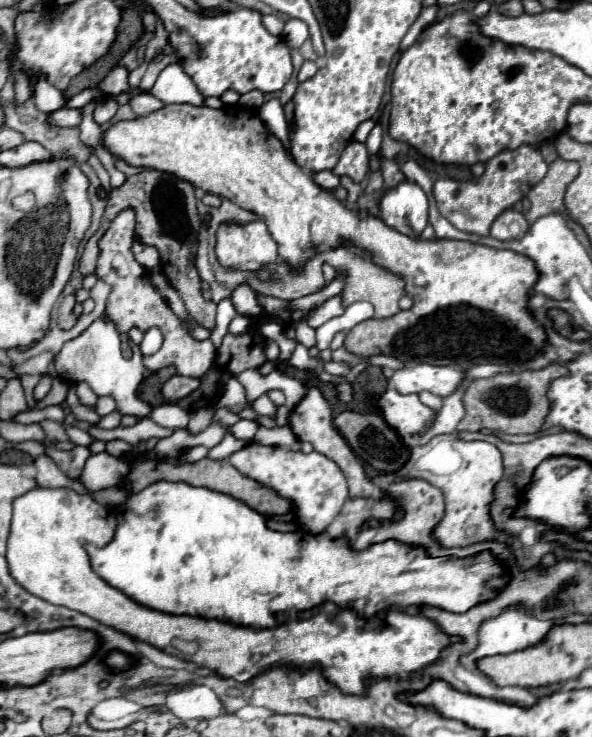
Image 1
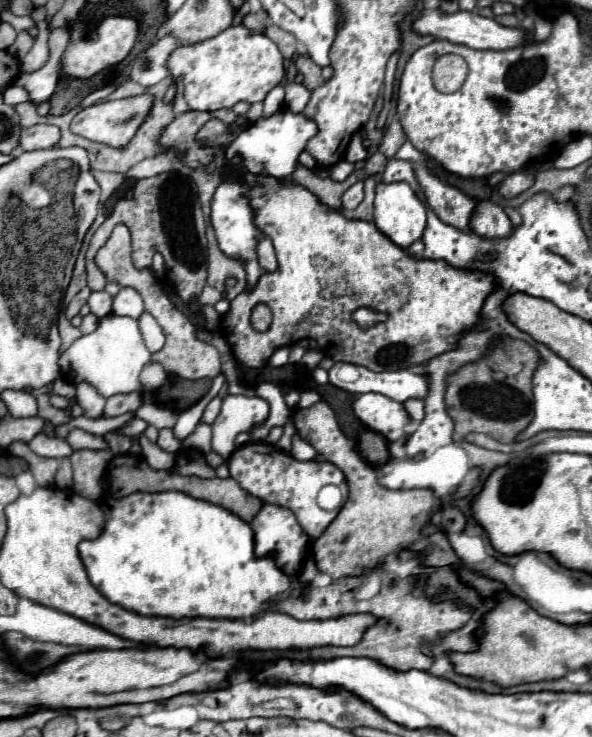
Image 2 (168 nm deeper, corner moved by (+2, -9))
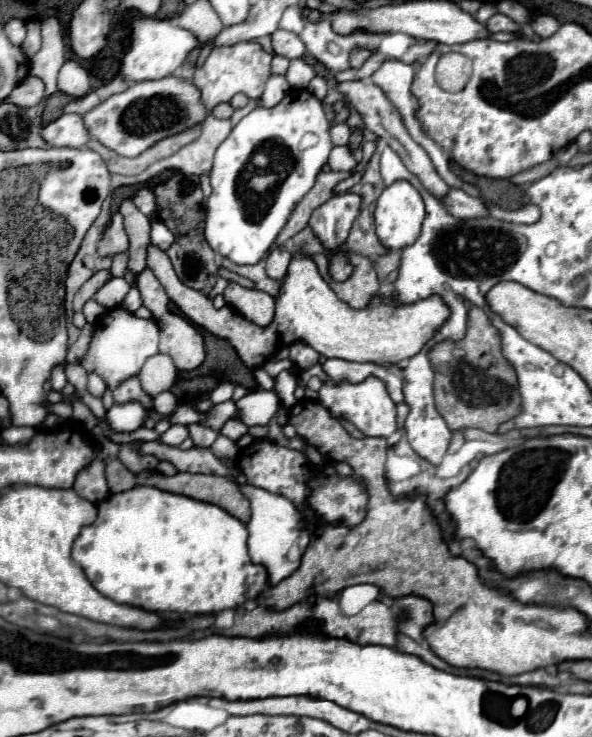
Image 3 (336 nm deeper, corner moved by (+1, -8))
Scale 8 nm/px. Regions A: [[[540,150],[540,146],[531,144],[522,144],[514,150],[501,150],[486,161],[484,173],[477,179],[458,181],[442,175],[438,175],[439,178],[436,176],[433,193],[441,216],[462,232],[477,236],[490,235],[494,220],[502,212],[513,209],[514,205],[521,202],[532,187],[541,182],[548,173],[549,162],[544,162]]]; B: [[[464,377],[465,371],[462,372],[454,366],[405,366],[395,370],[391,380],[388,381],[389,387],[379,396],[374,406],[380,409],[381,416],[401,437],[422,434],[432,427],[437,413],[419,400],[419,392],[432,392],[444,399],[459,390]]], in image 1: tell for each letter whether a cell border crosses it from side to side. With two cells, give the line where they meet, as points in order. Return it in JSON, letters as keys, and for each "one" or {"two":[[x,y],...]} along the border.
{"A":"one","B":{"two":[[389,387],[393,386],[401,393],[418,393]]}}

